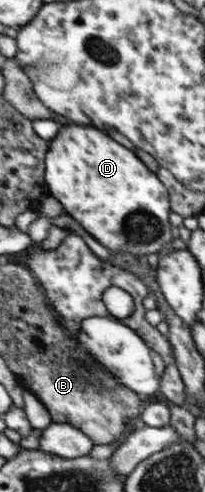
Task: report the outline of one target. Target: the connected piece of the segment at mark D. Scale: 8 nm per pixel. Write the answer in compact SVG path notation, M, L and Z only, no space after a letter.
M63 126L48 141L45 182L54 196L96 241L108 250L147 256L173 241L169 193L158 176L130 149L95 127Z

